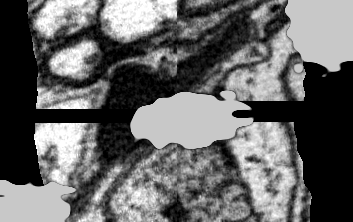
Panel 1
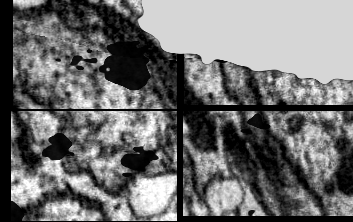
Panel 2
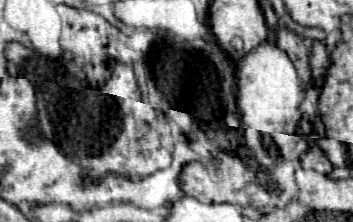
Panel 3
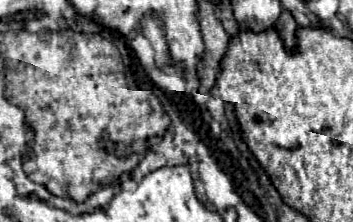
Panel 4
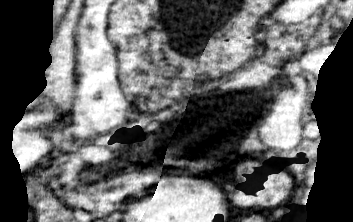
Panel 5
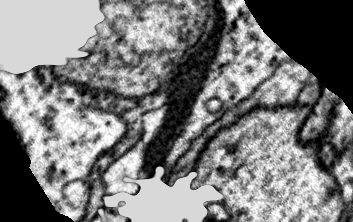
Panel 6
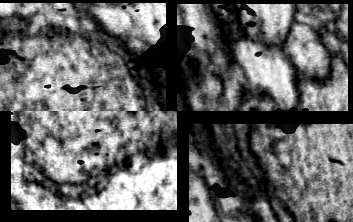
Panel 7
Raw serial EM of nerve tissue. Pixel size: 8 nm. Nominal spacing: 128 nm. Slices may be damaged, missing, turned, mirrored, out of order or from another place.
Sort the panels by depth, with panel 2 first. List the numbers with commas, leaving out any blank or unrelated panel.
2, 6, 4, 7, 1, 5, 3

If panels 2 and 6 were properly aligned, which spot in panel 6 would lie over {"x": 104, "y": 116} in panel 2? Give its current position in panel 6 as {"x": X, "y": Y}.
{"x": 123, "y": 34}

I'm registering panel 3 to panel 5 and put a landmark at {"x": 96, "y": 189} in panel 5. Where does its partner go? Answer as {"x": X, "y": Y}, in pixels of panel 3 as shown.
{"x": 271, "y": 172}

